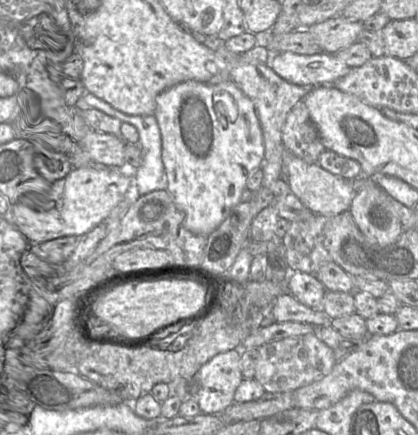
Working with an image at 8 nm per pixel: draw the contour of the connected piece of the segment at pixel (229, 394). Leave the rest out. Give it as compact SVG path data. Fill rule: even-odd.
M241 350L217 354L188 381L188 396L197 401L201 413L220 415L234 402L234 393L244 379Z

